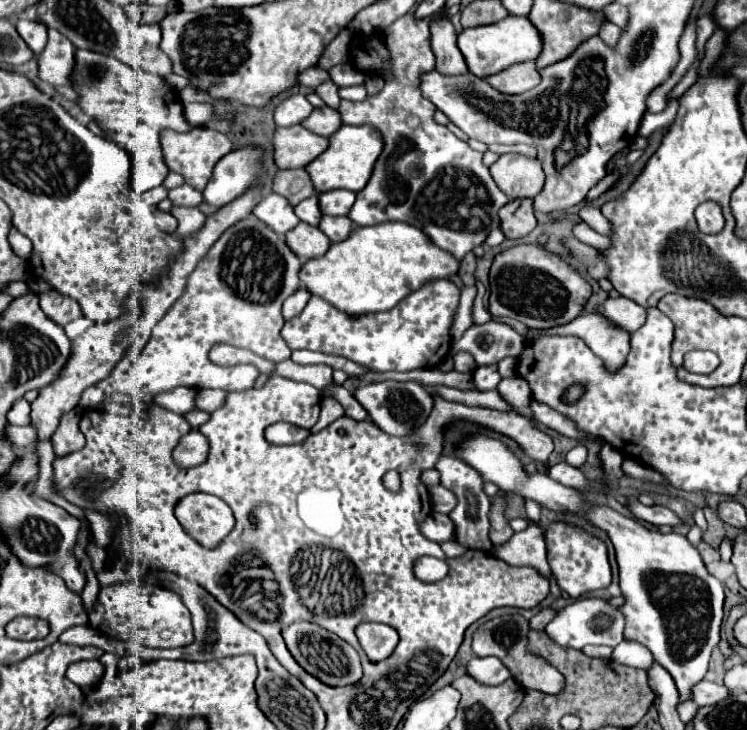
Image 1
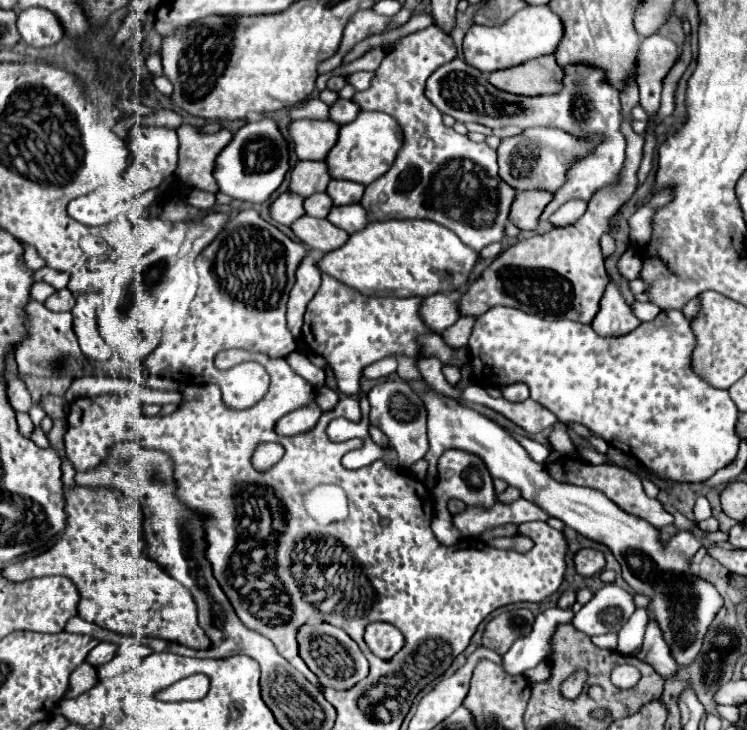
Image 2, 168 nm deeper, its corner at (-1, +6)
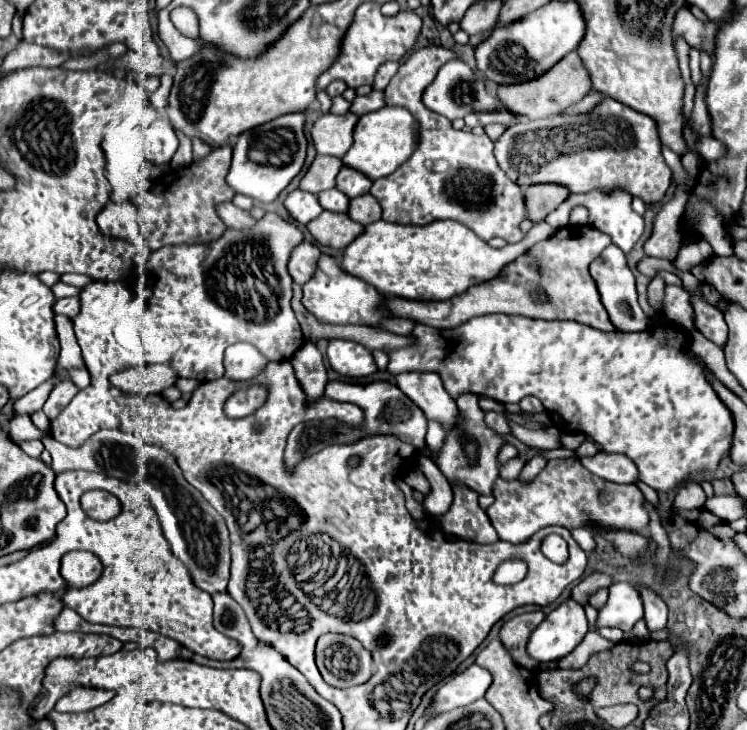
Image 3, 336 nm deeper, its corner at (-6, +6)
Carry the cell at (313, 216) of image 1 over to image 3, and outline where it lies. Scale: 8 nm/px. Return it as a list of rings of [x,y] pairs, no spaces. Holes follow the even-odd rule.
[[[337,188],[319,192],[317,198],[319,198],[321,206],[323,206],[325,210],[329,210],[329,212],[345,212],[347,206],[349,206],[349,198],[347,198],[343,192],[339,192]]]

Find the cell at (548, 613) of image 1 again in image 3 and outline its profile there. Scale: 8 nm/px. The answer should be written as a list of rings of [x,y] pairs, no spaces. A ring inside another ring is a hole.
[[[595,572],[595,574],[591,574],[591,576],[583,578],[583,580],[573,588],[573,592],[571,592],[571,600],[579,602],[579,604],[587,604],[589,596],[591,596],[593,592],[597,592],[597,590],[599,590],[599,588],[603,588],[603,586],[607,586],[607,588],[609,588],[611,584],[613,584],[611,576]]]

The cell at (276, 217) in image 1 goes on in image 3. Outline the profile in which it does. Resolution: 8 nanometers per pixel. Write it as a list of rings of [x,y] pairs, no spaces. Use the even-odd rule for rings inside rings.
[[[299,188],[293,190],[293,192],[287,196],[285,208],[287,208],[289,216],[291,216],[295,222],[299,222],[299,224],[307,224],[309,220],[317,218],[317,216],[323,212],[323,208],[321,208],[317,196],[315,196],[315,194],[309,194],[309,192],[303,192],[303,190],[299,190]]]

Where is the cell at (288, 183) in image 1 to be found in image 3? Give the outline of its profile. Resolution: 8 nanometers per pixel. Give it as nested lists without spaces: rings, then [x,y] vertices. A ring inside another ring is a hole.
[[[317,156],[313,160],[313,164],[309,166],[309,170],[305,172],[305,176],[301,178],[301,190],[319,194],[323,190],[335,188],[335,176],[339,174],[341,166],[343,166],[343,162],[339,158]]]

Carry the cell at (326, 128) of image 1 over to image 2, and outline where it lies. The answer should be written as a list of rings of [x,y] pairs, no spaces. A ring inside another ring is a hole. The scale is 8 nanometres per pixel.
[[[340,98],[336,104],[332,104],[330,108],[330,118],[338,124],[348,124],[352,122],[360,112],[360,106],[354,100],[344,100]]]

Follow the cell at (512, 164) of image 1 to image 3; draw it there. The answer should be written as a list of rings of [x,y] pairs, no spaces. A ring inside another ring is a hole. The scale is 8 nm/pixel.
[[[605,98],[589,114],[555,114],[543,120],[523,120],[507,128],[495,142],[495,158],[521,188],[533,184],[559,184],[571,192],[625,188],[631,196],[643,198],[645,204],[657,204],[671,184],[671,170],[661,156],[653,118],[613,98]]]

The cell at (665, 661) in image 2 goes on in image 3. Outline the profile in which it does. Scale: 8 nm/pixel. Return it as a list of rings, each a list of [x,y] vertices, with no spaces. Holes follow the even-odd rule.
[[[643,590],[643,604],[645,604],[645,622],[649,632],[659,632],[667,624],[667,608],[663,600],[653,590]]]

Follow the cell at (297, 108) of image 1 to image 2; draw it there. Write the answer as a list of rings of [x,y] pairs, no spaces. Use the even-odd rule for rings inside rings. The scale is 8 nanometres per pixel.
[[[310,98],[302,106],[292,108],[290,116],[294,120],[298,120],[298,118],[318,118],[318,120],[324,120],[324,118],[328,118],[328,110],[330,110],[330,106],[324,104],[320,98]]]

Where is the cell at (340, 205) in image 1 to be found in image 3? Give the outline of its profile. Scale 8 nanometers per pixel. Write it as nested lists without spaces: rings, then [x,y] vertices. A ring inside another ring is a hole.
[[[343,166],[341,172],[337,174],[337,188],[349,198],[357,198],[357,196],[367,194],[371,184],[373,182],[365,174],[361,174],[353,168],[347,168],[347,166]]]

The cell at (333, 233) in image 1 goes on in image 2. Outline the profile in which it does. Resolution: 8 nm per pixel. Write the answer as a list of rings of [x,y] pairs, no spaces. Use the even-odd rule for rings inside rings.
[[[350,204],[350,206],[334,206],[328,220],[336,224],[338,228],[346,230],[348,234],[354,234],[362,230],[368,224],[366,210],[360,204]]]

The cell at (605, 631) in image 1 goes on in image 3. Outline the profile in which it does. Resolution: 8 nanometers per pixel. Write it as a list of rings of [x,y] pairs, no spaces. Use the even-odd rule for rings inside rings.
[[[617,582],[609,586],[609,598],[605,606],[599,608],[595,626],[621,628],[623,632],[627,632],[641,618],[643,618],[643,602],[637,588],[627,582]]]

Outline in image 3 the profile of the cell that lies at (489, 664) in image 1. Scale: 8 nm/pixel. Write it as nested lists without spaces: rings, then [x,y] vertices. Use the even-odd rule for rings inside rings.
[[[565,600],[559,608],[545,616],[545,620],[535,628],[527,642],[527,654],[539,664],[553,662],[569,654],[587,634],[589,622],[585,618],[583,606]]]

